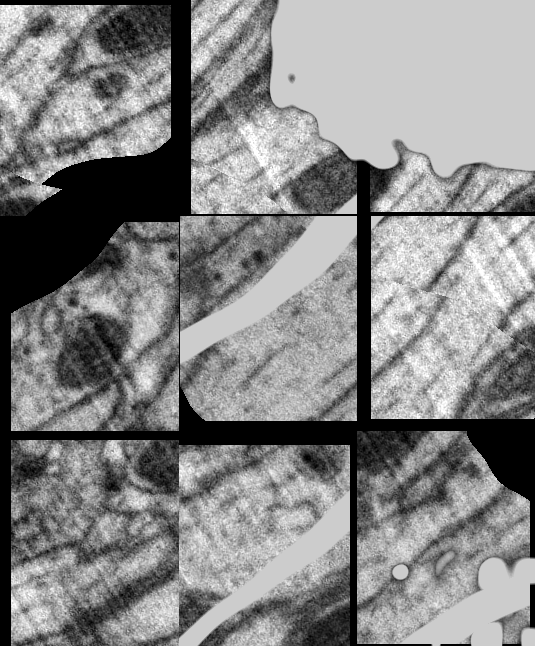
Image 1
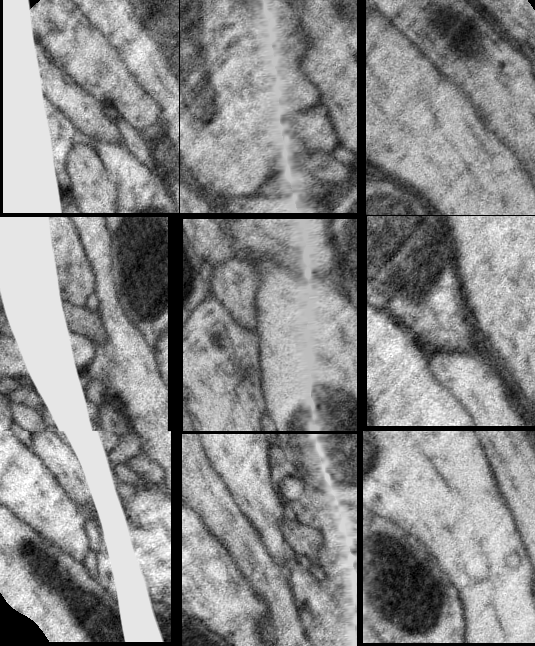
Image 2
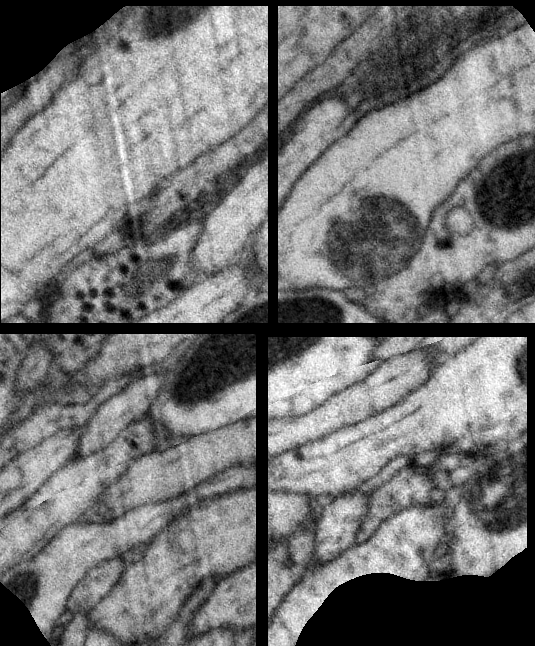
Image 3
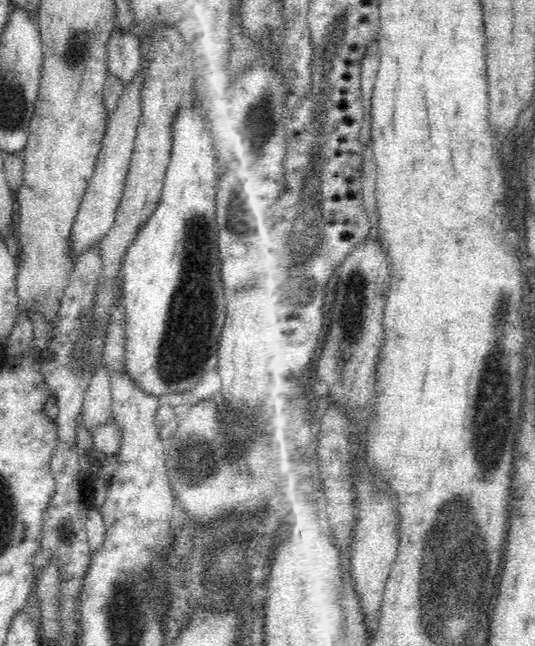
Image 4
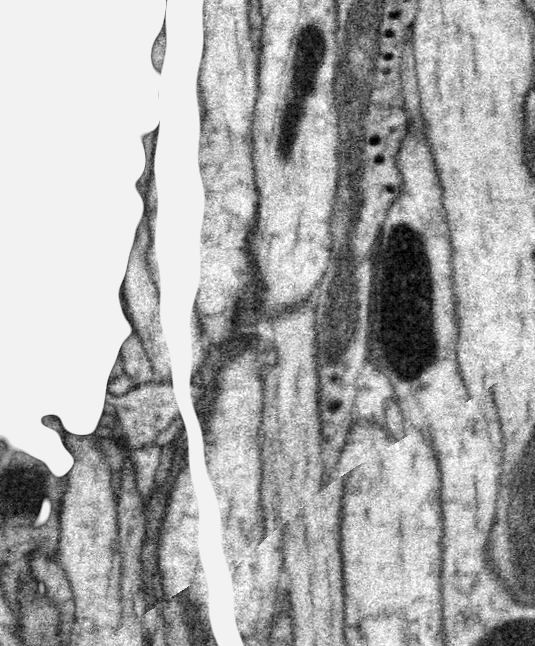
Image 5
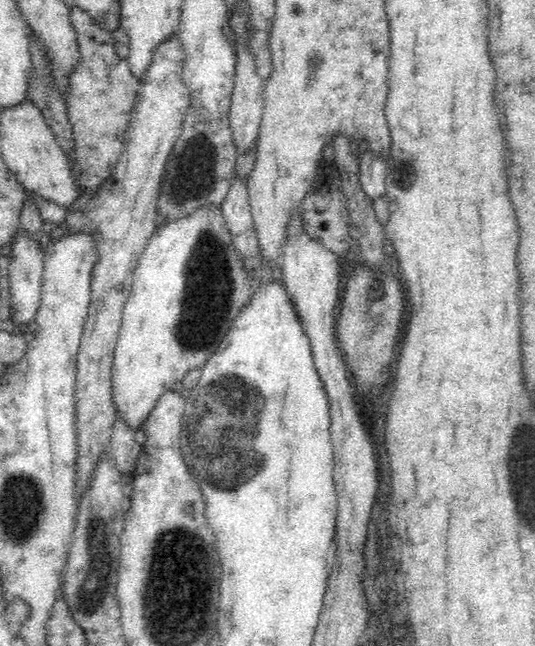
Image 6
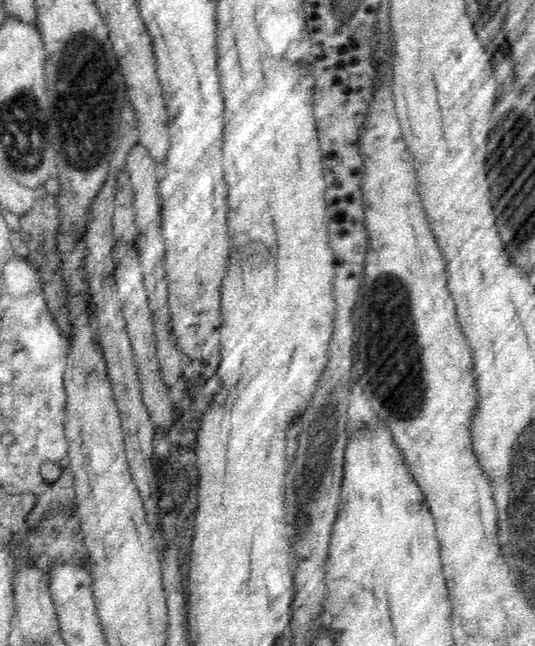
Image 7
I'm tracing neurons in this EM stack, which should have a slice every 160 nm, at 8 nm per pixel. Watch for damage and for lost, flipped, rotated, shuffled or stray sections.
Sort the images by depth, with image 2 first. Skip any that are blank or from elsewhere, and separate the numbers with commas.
2, 6, 3, 4, 5, 7, 1

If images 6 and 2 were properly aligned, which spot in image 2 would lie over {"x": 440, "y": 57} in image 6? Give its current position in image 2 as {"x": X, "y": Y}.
{"x": 298, "y": 0}

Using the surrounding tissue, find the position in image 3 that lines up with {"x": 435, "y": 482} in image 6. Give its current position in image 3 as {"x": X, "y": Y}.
{"x": 286, "y": 44}

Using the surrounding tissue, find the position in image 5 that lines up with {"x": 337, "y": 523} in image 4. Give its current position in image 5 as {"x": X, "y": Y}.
{"x": 429, "y": 477}

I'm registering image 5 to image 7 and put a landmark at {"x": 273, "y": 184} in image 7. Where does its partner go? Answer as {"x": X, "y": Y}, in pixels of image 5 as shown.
{"x": 294, "y": 118}

